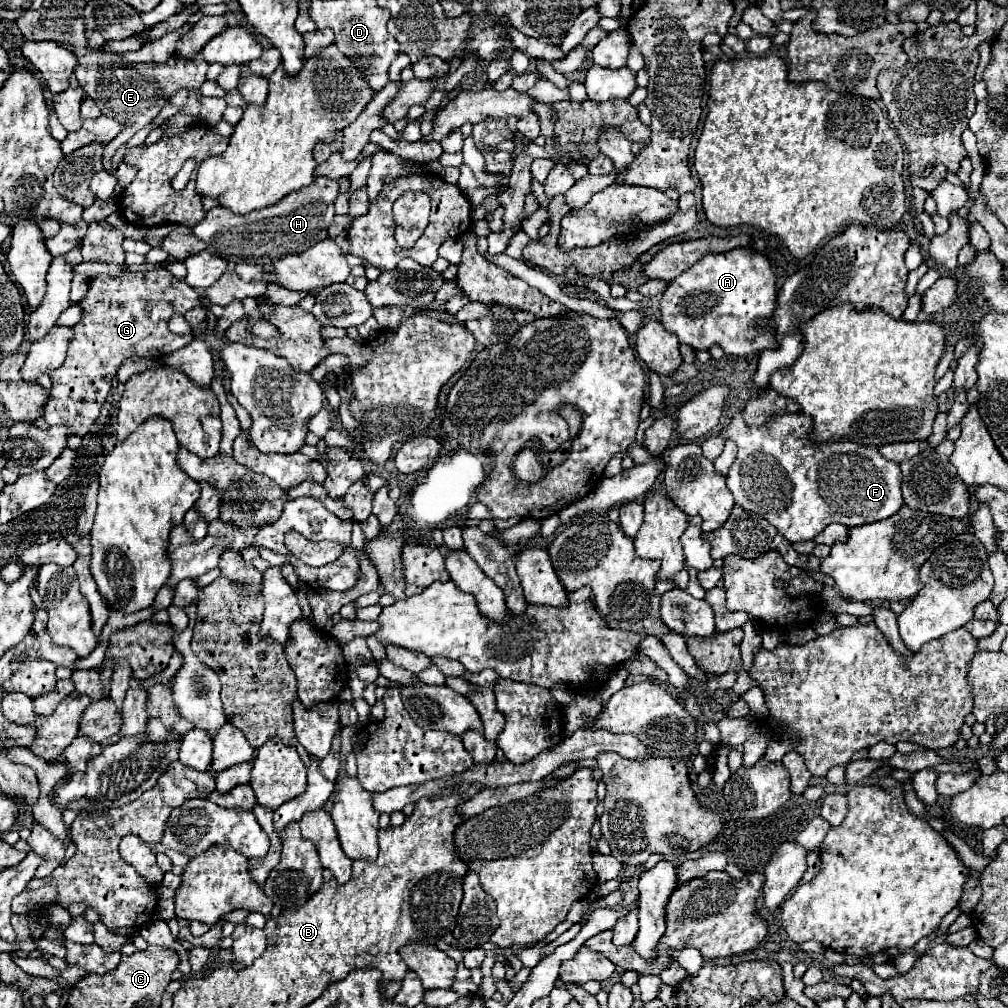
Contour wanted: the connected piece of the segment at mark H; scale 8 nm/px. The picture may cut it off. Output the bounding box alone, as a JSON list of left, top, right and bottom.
[189,177,341,265]

